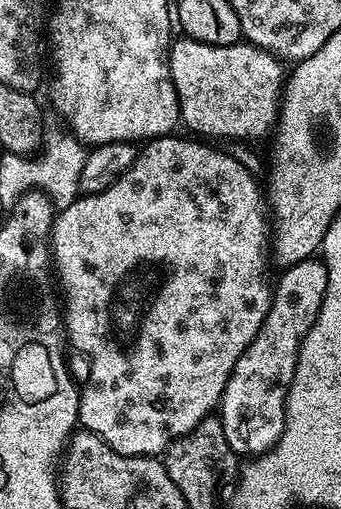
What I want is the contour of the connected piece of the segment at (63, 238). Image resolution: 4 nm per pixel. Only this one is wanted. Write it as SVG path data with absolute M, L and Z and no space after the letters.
M172 133L150 140L136 154L131 168L117 181L113 181L109 189L92 195L80 194L73 205L69 205L69 209L56 214L51 225L51 257L57 272L58 286L65 296L65 333L70 346L72 343L91 362L91 380L82 384L79 392L79 423L82 430L92 431L122 455L162 456L174 439L189 433L218 408L219 398L233 373L233 365L237 365L237 357L241 357L241 353L249 349L253 337L257 337L257 329L261 329L269 313L273 294L272 280L267 280L267 259L269 263L273 235L269 230L260 184L259 187L255 184L245 164L218 151L215 148L218 146L194 138L178 139L177 136Z

